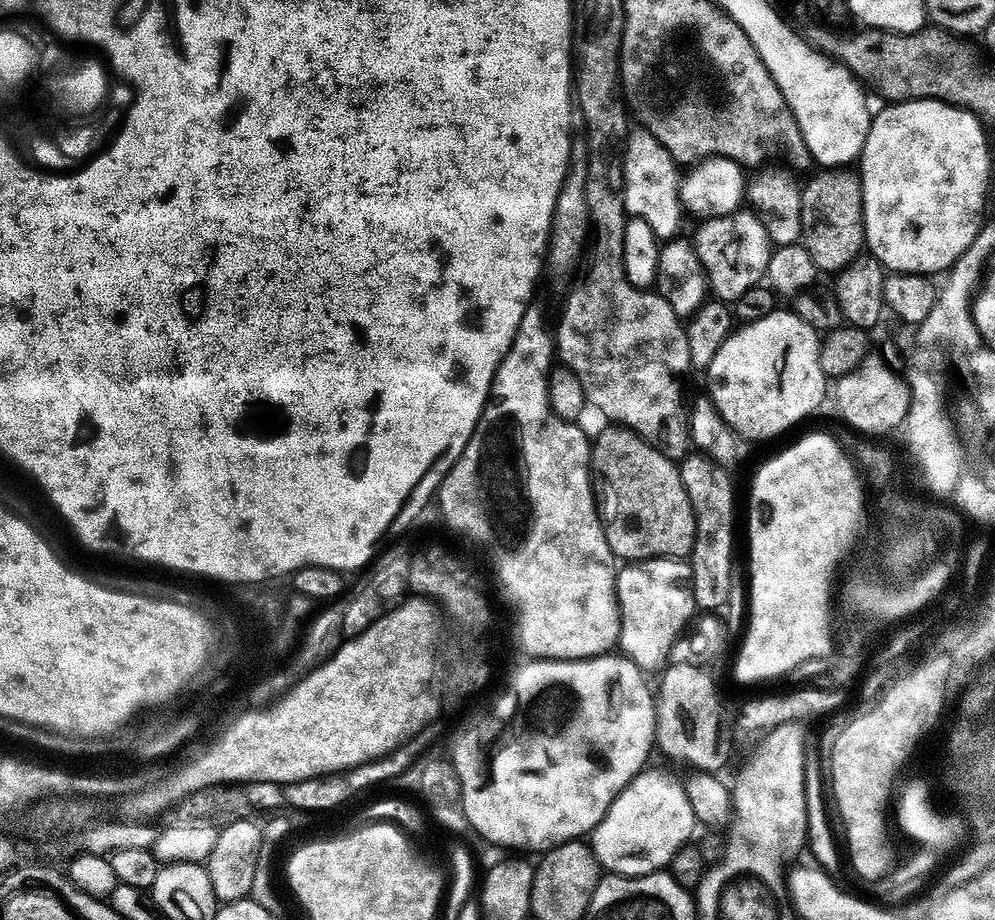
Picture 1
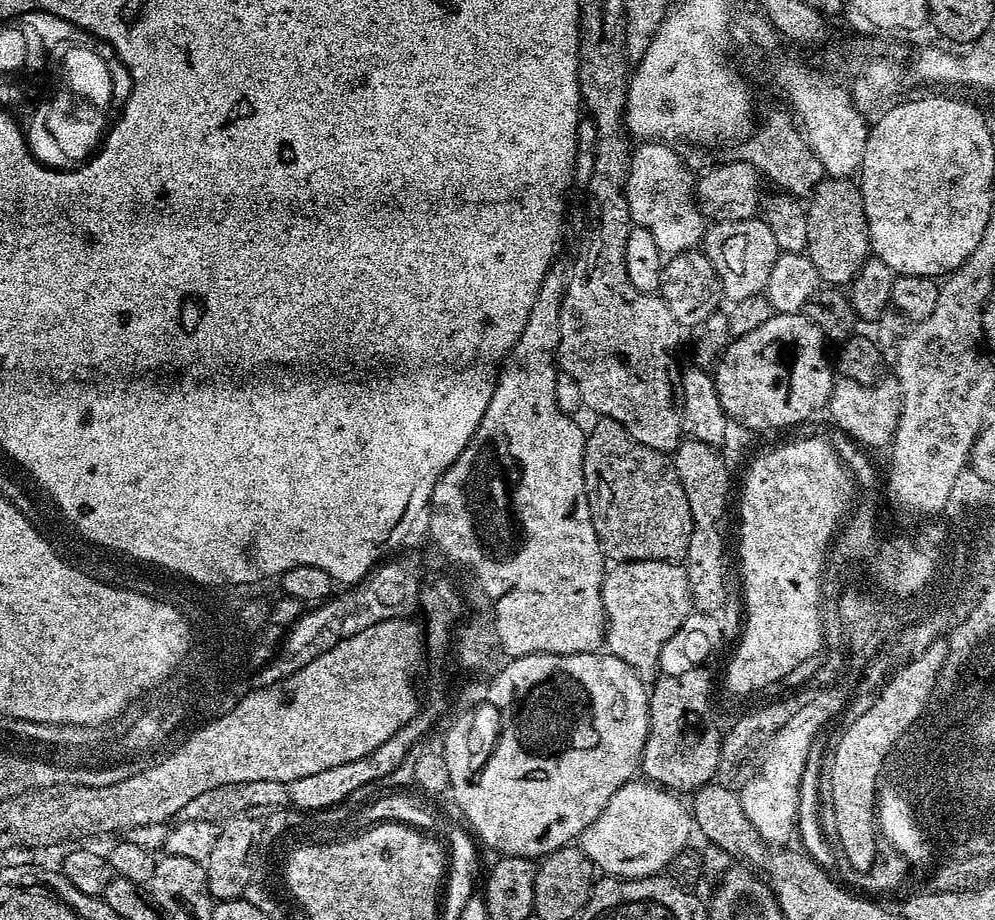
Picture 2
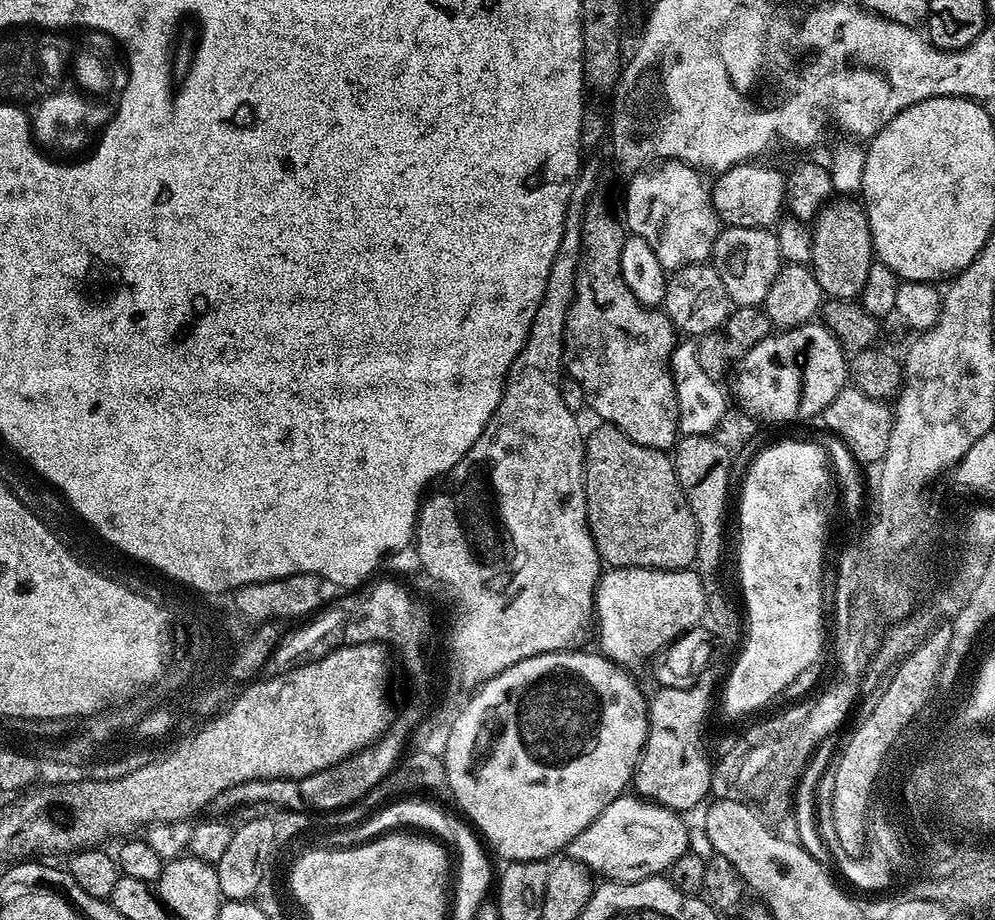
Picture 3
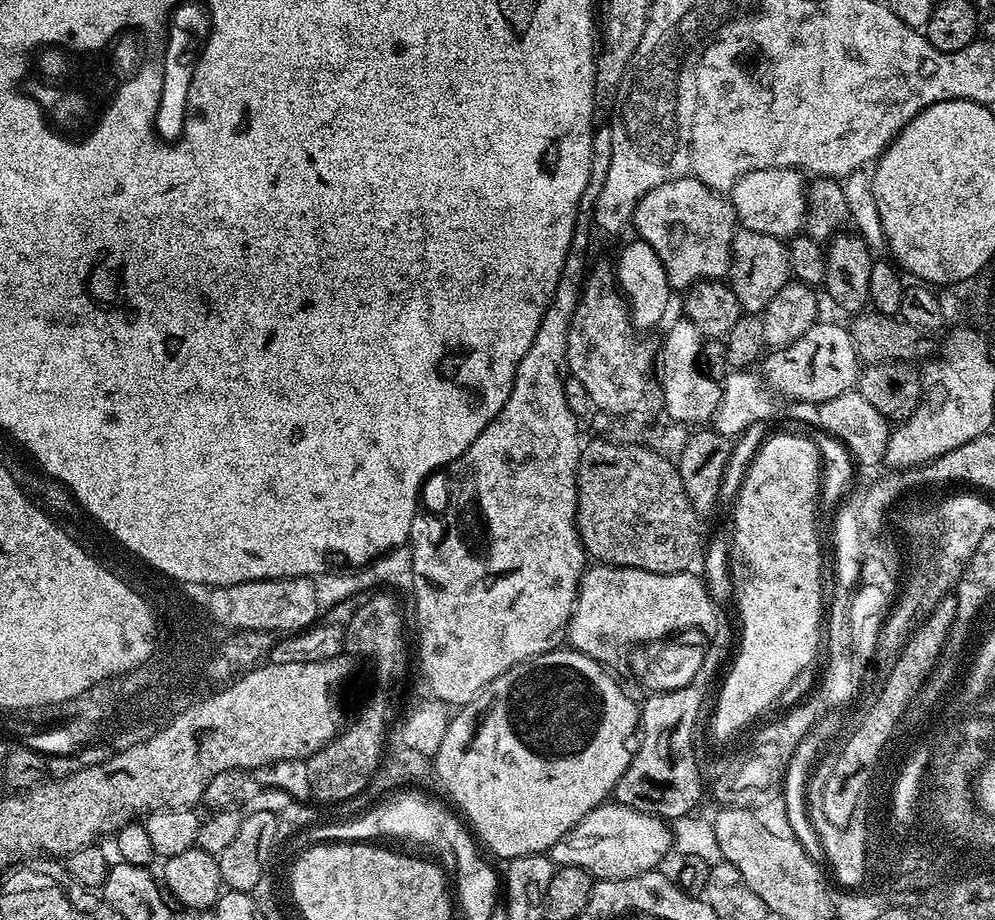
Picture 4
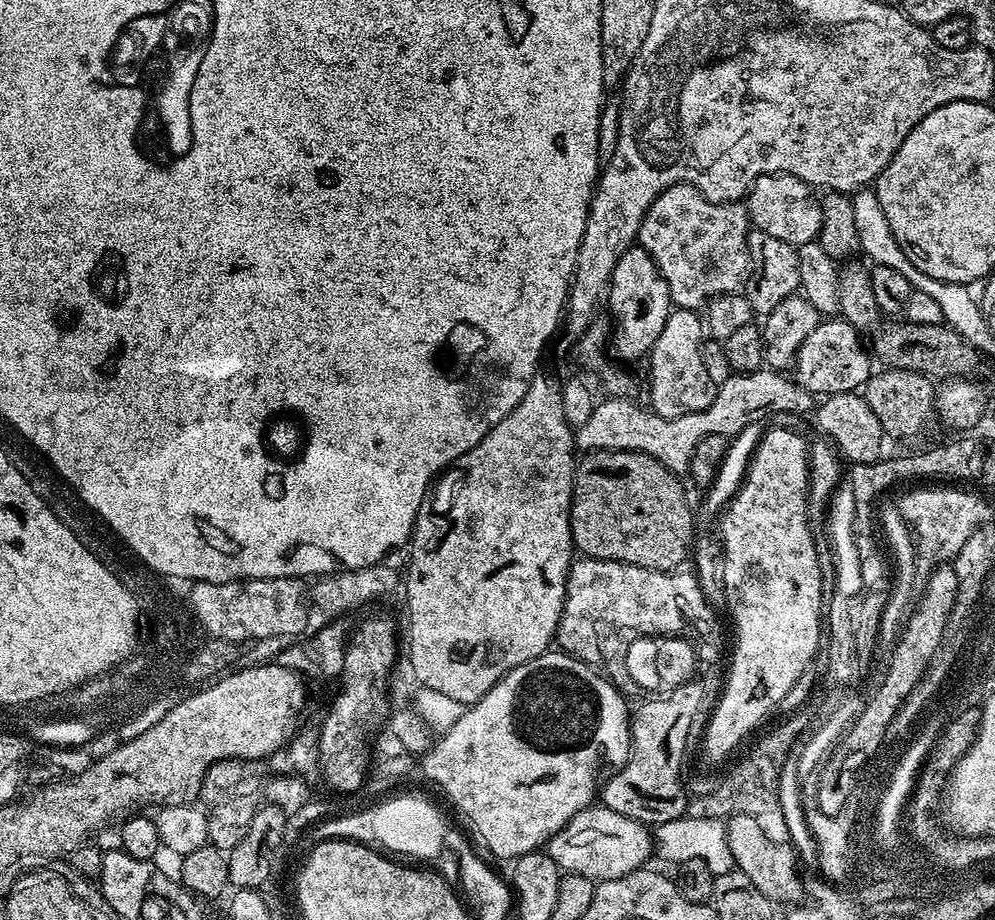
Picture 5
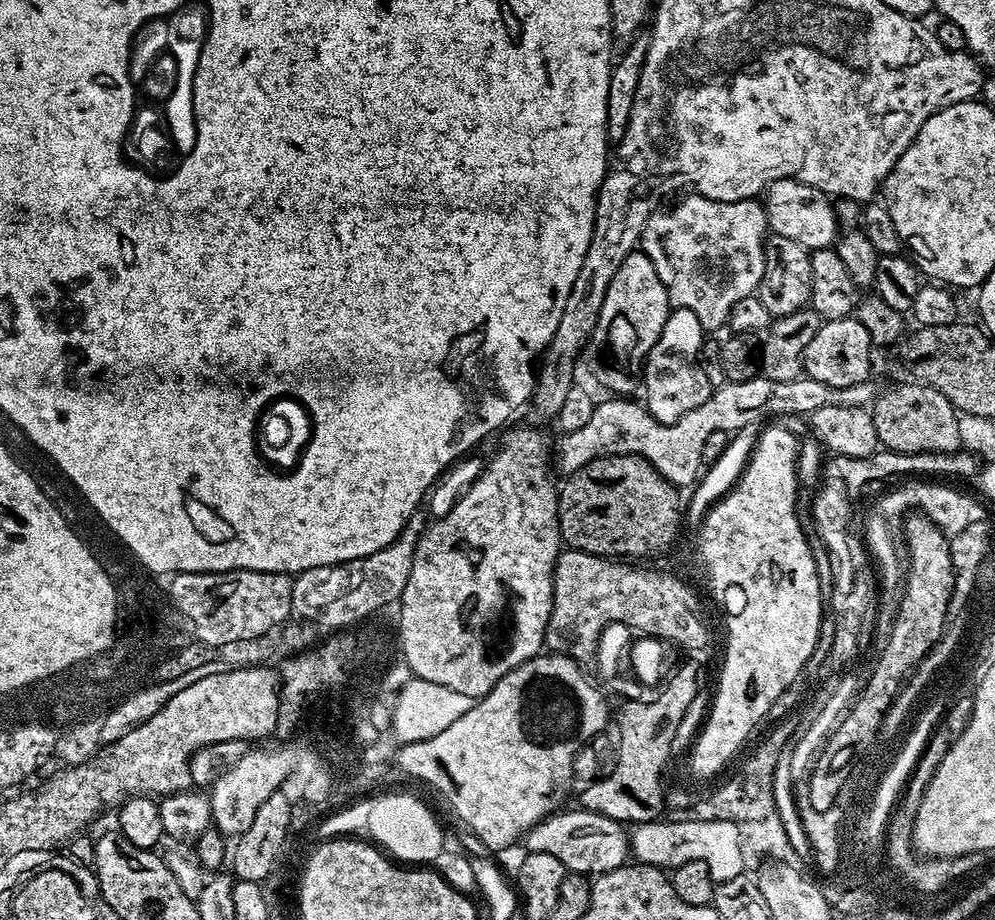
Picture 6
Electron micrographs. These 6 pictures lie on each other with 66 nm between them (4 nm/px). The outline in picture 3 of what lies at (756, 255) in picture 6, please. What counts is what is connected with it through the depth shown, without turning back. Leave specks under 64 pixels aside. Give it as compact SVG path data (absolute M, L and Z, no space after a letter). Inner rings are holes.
M665 160L645 167L629 179L632 181L624 196L623 223L631 235L650 242L654 254L658 254L658 262L666 270L702 264L711 257L722 221L712 205L709 185L704 185L703 179L697 169L681 160Z

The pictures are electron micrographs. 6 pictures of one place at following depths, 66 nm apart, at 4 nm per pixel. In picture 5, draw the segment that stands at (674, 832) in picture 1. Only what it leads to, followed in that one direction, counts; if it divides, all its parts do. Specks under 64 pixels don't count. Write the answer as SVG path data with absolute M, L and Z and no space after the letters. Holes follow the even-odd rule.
M589 806L583 808L578 814L574 814L574 818L570 818L570 822L566 822L566 826L562 826L547 840L546 851L550 858L554 858L561 873L582 874L594 882L599 882L622 878L626 874L637 872L638 869L645 867L649 863L648 855L651 857L654 852L654 836L649 825L640 824L626 814L614 814L614 810L603 806Z

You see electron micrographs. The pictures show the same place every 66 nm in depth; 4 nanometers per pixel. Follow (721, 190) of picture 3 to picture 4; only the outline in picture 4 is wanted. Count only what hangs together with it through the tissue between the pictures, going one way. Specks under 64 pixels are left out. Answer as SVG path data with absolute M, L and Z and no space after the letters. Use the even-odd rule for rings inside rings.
M771 168L754 170L746 174L740 183L732 187L730 203L736 209L739 227L746 232L770 234L781 238L791 238L801 231L806 219L806 176L803 171L794 168Z

